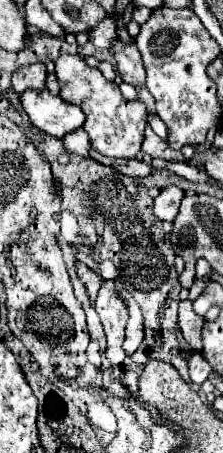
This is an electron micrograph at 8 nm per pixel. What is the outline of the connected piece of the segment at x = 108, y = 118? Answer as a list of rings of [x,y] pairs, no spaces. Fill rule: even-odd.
[[[78,54],[61,55],[55,61],[55,75],[59,79],[59,95],[65,101],[81,107],[81,111],[85,113],[83,131],[89,135],[91,147],[107,157],[135,159],[145,139],[143,133],[147,127],[145,105],[139,99],[127,101],[113,81],[107,81],[97,67],[89,67],[85,59]]]

